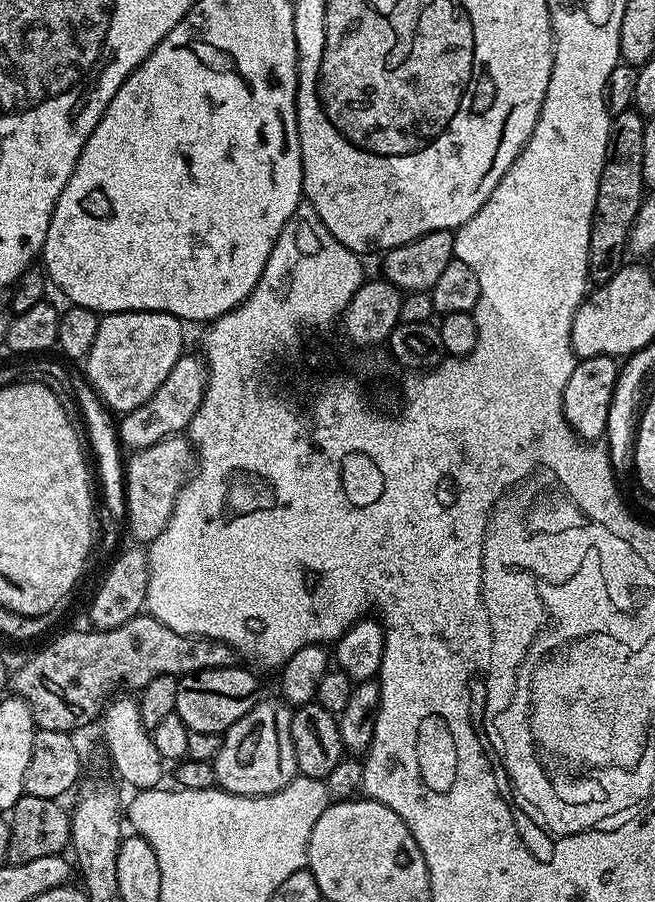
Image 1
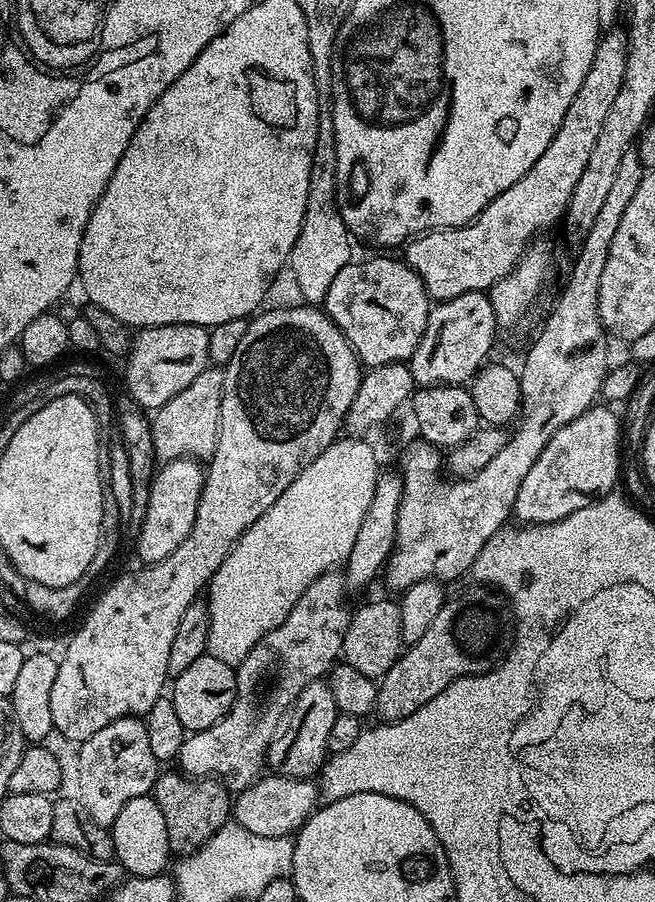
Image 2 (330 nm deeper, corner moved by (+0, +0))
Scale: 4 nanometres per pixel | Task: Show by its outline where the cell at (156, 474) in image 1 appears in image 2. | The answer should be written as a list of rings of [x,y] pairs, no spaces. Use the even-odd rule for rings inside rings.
[[[209,366],[198,374],[190,386],[176,394],[170,402],[157,409],[152,416],[152,433],[157,459],[162,462],[193,456],[206,460],[216,450],[217,430],[220,428],[221,402],[224,393],[224,373]]]

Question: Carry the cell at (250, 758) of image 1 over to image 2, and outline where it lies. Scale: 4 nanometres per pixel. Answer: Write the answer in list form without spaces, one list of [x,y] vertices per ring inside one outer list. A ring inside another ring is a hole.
[[[323,679],[310,682],[310,686],[306,686],[302,694],[298,694],[296,703],[290,709],[291,719],[296,719],[296,724],[285,723],[269,746],[267,767],[281,776],[315,777],[324,767],[330,730],[334,727],[337,715],[334,694],[328,689],[327,683]]]

